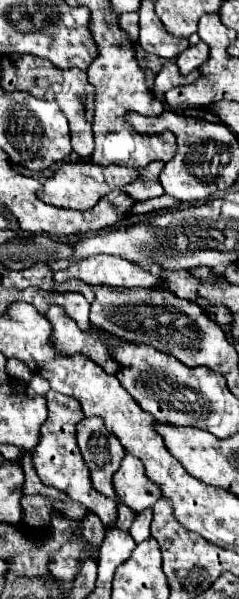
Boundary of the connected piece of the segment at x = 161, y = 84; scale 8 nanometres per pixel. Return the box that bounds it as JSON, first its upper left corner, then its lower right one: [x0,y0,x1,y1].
[152,60,200,96]

